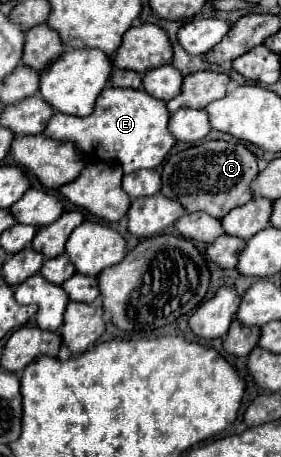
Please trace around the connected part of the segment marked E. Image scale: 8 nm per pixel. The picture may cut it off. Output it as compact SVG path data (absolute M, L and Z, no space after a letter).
M106 86L94 106L94 112L86 118L66 118L66 114L52 114L44 134L54 140L72 142L74 148L90 158L102 162L118 162L124 174L132 174L144 168L158 168L174 146L174 138L168 132L166 102L152 98L144 90L126 90Z

